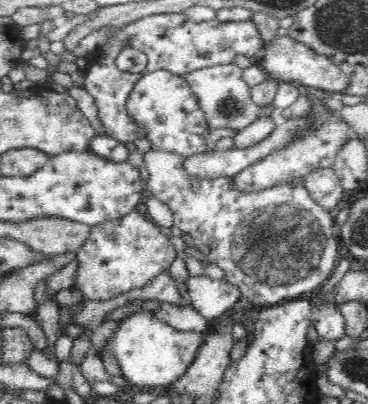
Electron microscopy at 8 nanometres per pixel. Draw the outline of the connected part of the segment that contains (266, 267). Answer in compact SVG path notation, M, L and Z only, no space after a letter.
M150 149L144 155L144 164L150 174L146 189L173 212L174 226L192 236L194 248L202 252L209 263L223 270L222 280L239 288L246 306L266 308L300 295L307 297L329 278L342 254L338 252L338 241L332 232L335 213L329 213L315 203L303 181L257 193L239 193L229 176L217 179L187 176L184 160L185 156L174 152Z

